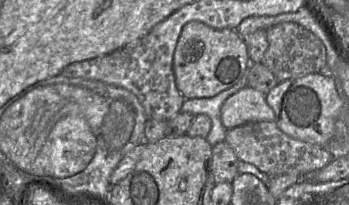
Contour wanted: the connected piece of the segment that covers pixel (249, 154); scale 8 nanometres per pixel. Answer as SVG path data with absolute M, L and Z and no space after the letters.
M275 121L249 122L227 130L225 141L234 150L237 158L256 166L267 175L280 175L298 171L300 176L314 174L333 159L325 147L294 139L283 133Z

